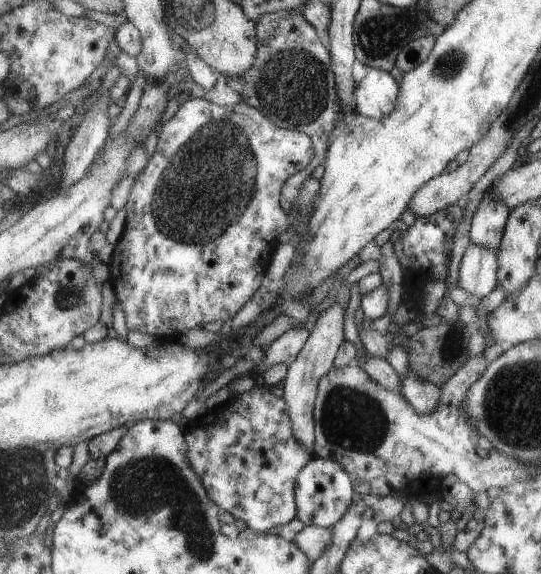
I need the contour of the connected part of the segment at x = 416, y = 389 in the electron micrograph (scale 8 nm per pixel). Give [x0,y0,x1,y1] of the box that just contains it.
[401,364,442,415]

